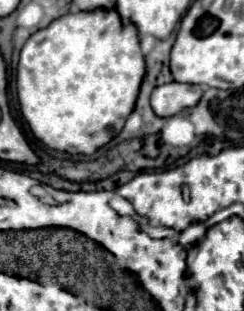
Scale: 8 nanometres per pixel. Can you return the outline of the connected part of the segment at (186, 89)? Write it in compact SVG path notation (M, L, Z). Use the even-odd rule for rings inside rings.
M172 81L154 89L150 97L150 105L158 117L172 117L182 113L184 109L196 107L200 97L202 97L200 85Z

